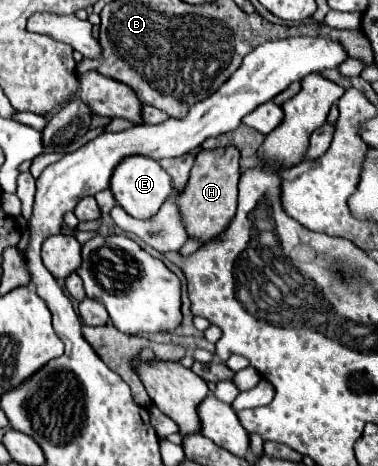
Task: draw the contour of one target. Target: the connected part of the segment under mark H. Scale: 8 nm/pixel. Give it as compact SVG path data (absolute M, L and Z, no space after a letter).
M236 147L202 149L190 171L190 179L180 199L180 211L184 213L186 229L190 237L198 237L204 243L224 231L236 213L240 179L240 151Z

